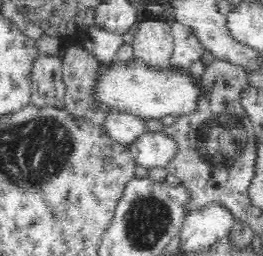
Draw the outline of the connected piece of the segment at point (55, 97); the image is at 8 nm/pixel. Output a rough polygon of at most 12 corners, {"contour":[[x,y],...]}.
{"contour":[[39,55],[31,68],[30,101],[63,107],[62,58]]}

